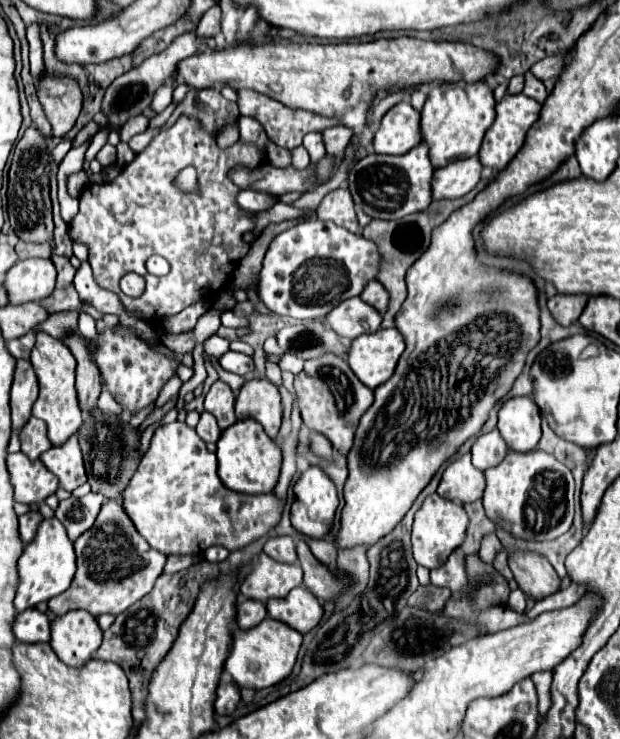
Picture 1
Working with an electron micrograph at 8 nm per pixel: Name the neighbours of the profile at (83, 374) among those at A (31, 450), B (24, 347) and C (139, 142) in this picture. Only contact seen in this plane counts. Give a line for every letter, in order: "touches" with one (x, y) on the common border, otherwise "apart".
A: apart
B: apart
C: apart

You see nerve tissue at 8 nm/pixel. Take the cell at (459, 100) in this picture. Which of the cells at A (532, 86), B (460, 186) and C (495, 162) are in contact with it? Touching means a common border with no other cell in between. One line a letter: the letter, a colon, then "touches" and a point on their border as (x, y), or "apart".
A: apart
B: touches (456, 159)
C: touches (488, 129)

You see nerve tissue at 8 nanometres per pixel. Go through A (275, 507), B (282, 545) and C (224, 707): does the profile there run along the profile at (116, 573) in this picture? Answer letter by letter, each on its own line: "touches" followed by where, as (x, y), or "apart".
A: touches (137, 530)
B: apart
C: apart

